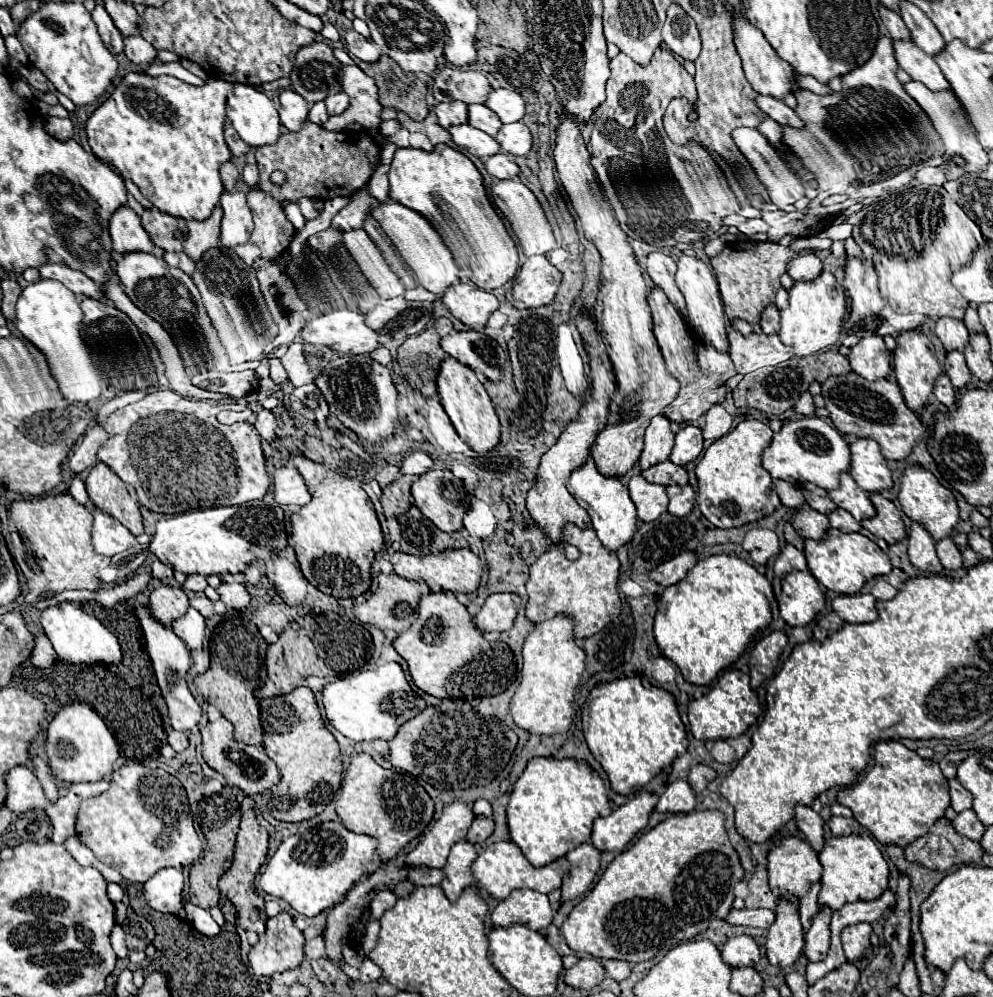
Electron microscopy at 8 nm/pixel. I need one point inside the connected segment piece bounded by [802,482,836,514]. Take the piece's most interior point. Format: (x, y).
(817, 498)

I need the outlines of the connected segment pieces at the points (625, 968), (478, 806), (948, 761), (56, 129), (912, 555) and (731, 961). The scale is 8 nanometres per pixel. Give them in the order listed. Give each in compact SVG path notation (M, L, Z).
M600 960L606 974L614 980L626 980L630 976L630 964L622 960Z
M476 800L472 806L472 812L476 814L476 818L490 818L492 816L492 806L486 800Z
M974 750L970 752L948 752L942 760L940 760L940 770L944 774L944 778L954 778L956 776L956 766L960 764L962 758L966 758L968 754L974 754Z
M48 118L44 124L46 132L58 140L70 140L74 136L74 126L70 122L70 118Z
M912 524L910 534L908 534L908 558L914 568L918 568L926 574L942 572L942 564L936 556L934 544L936 542L930 538L930 534L920 524Z
M734 936L734 938L730 938L724 944L724 948L720 950L720 954L730 968L754 966L760 960L760 952L758 952L758 946L756 946L752 936Z

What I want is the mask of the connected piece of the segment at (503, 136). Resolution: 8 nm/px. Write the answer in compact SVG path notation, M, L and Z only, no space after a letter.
M512 122L512 124L504 124L498 134L496 134L496 142L502 146L502 150L506 150L508 154L514 156L524 156L530 152L532 148L532 134L528 130L528 126L524 122Z

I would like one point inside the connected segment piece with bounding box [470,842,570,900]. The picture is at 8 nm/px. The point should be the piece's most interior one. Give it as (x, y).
(500, 868)

